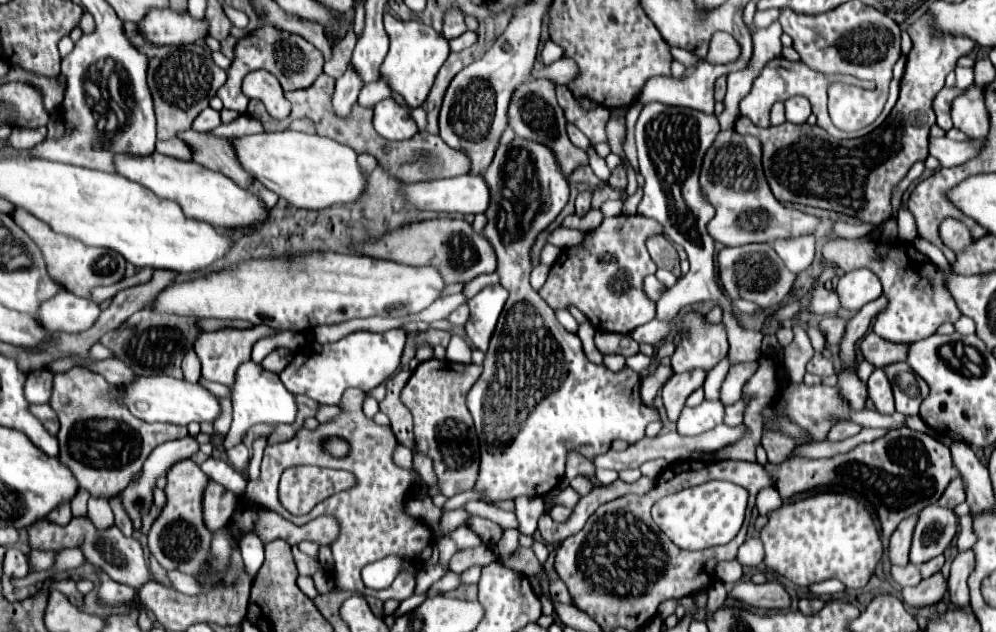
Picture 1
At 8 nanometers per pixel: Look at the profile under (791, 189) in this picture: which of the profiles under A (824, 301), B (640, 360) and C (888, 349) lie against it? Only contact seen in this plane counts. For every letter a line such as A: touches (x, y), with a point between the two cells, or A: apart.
A: apart
B: apart
C: apart

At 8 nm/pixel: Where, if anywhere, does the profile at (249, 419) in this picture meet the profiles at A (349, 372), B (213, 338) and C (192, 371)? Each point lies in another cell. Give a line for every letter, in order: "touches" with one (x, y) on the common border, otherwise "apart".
A: touches (284, 386)
B: touches (236, 372)
C: apart

